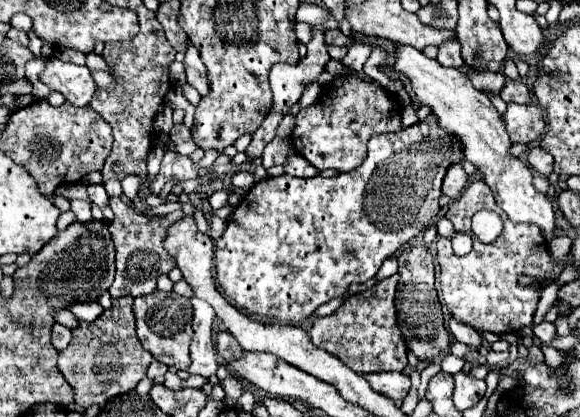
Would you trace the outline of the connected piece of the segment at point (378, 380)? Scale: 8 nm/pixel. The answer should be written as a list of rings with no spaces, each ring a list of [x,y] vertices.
[[[367,374],[371,388],[391,400],[403,400],[411,388],[411,380],[405,374]]]

